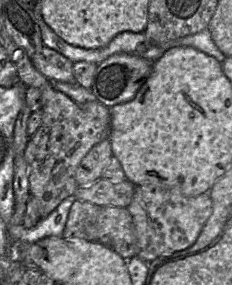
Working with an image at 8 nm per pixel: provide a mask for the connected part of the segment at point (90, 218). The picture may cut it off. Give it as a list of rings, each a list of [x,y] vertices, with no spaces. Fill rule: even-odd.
[[[76,199],[71,205],[62,237],[98,242],[98,217],[101,209],[99,205]]]

